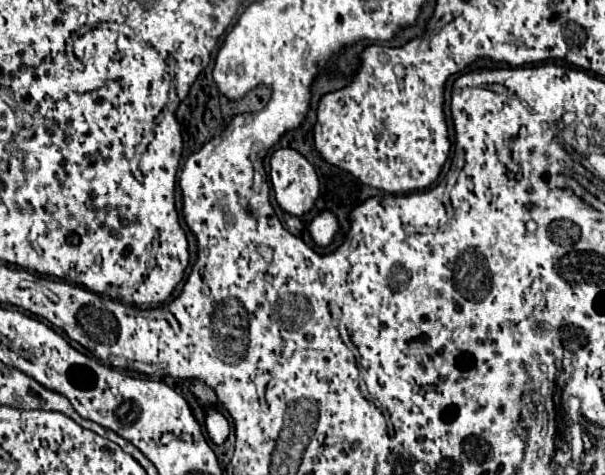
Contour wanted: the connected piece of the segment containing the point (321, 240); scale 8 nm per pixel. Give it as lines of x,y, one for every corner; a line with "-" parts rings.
327,211
319,213
311,221
311,227
309,227
309,231
311,231
311,235
313,235
313,239
315,239
317,245
329,245
333,241
333,237
335,237
337,229
339,229
339,225
337,225
335,215
331,215

